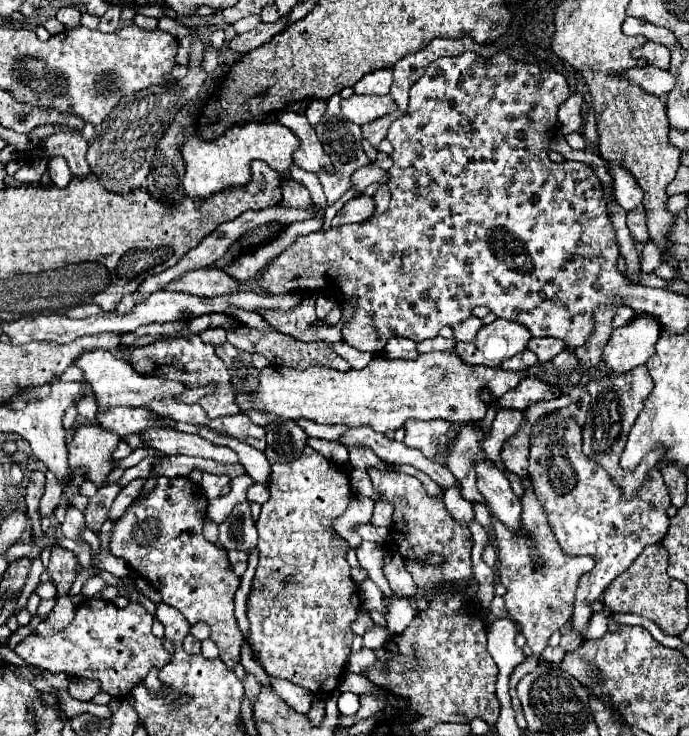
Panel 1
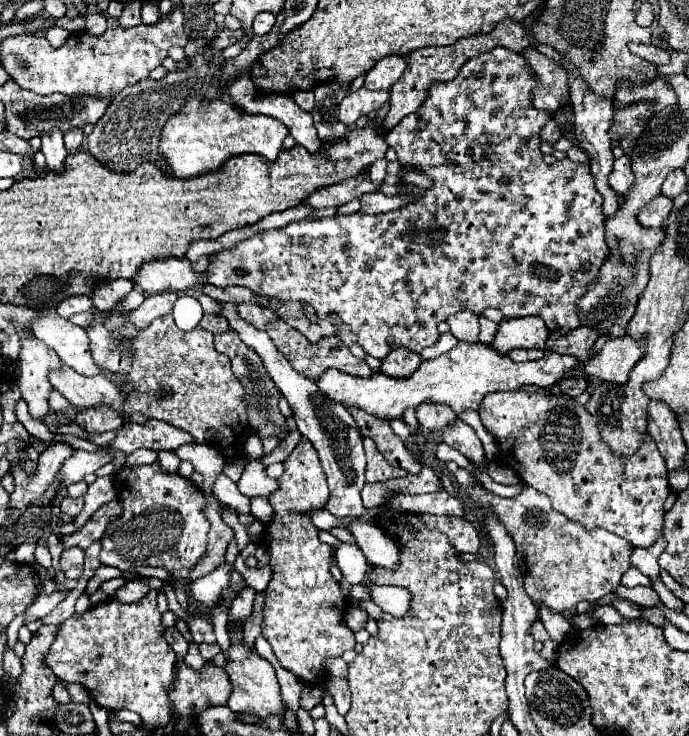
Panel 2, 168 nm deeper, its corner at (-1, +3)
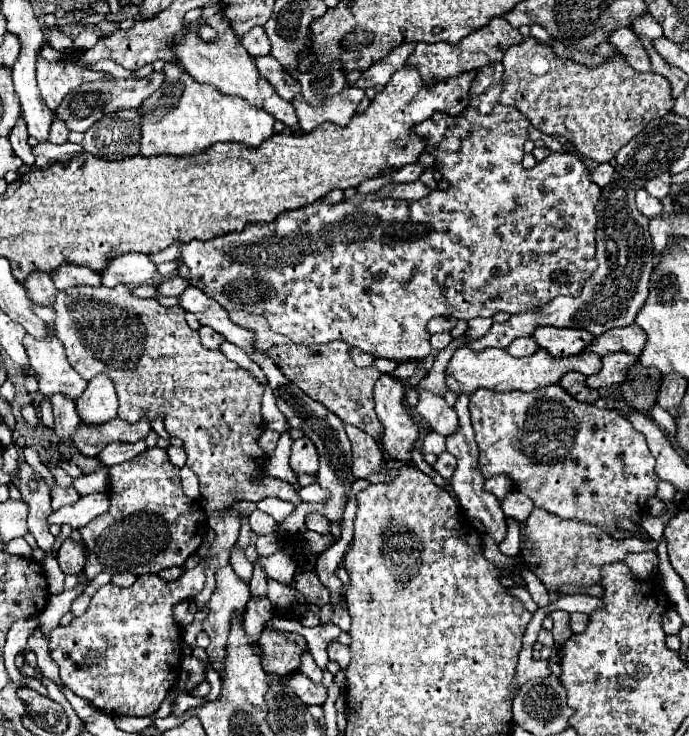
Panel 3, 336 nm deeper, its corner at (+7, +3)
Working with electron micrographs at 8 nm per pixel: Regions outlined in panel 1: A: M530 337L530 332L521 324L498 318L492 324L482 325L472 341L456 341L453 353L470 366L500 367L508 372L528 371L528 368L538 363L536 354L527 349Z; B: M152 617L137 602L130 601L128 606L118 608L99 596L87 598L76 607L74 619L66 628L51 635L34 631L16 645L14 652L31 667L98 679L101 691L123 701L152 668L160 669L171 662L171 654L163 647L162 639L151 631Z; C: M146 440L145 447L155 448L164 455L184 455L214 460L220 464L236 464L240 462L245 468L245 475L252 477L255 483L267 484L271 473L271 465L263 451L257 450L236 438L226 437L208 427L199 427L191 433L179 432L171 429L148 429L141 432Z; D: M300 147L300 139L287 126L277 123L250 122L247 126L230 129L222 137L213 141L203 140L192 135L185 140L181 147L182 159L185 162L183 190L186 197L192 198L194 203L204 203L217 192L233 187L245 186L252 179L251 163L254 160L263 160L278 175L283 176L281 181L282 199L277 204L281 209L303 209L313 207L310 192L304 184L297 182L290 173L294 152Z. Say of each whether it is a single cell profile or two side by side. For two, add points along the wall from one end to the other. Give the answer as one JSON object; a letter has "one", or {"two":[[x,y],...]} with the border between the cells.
{"A":{"two":[[526,349],[524,348],[508,357],[500,366]]},"B":"one","C":{"two":[[196,431],[206,439],[217,444],[227,445],[236,454],[239,461]]},"D":"one"}

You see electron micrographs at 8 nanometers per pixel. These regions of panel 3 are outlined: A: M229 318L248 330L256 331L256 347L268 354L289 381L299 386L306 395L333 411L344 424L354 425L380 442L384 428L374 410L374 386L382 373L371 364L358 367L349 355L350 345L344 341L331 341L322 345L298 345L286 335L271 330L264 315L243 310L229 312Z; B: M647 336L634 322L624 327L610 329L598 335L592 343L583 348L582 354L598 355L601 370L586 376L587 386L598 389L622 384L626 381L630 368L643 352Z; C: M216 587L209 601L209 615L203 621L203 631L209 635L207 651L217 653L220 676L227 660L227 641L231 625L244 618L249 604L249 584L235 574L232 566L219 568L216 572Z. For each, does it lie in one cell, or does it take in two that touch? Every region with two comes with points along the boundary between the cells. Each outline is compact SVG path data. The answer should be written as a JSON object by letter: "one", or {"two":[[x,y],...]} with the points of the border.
{"A":"one","B":{"two":[[601,358],[605,354],[617,350],[626,350],[637,358]]},"C":"one"}

